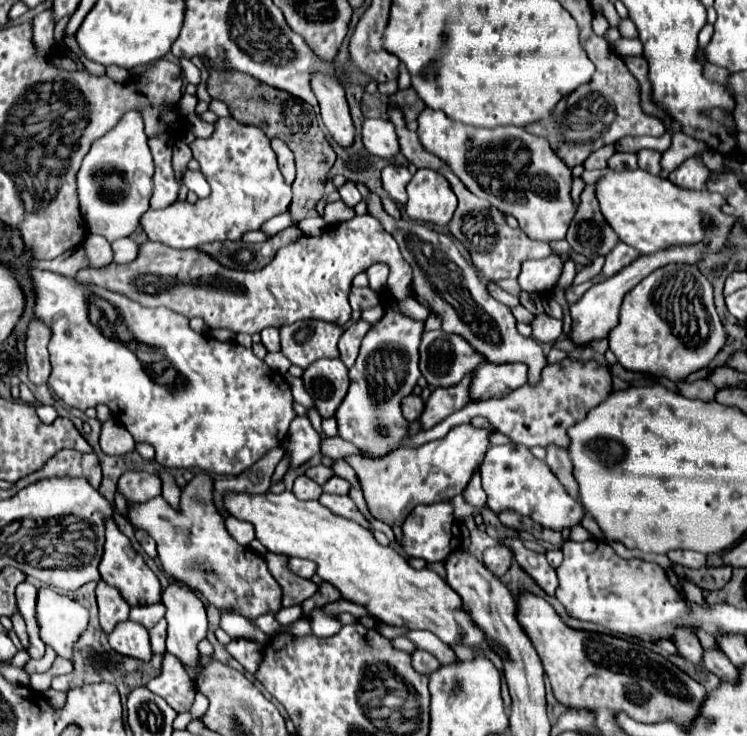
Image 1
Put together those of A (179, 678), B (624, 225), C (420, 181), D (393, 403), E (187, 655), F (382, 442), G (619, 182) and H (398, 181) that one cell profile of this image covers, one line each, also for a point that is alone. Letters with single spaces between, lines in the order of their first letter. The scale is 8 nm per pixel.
A
B G
C
D F
E
H

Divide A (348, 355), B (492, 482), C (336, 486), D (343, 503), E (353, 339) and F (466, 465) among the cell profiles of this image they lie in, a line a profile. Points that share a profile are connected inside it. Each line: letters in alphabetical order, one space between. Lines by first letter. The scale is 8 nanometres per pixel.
A E
B
C
D
F

